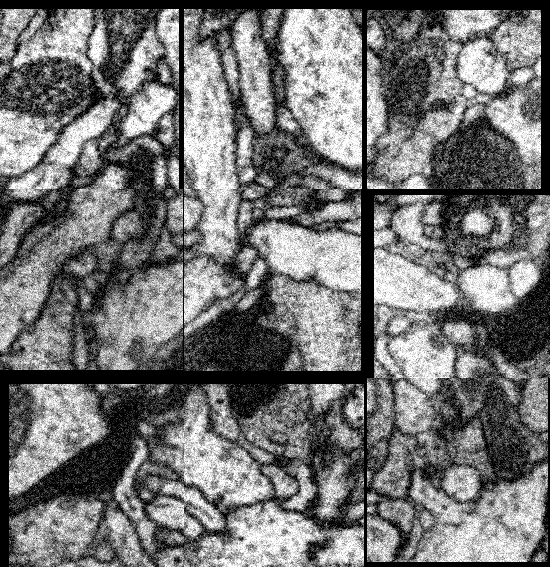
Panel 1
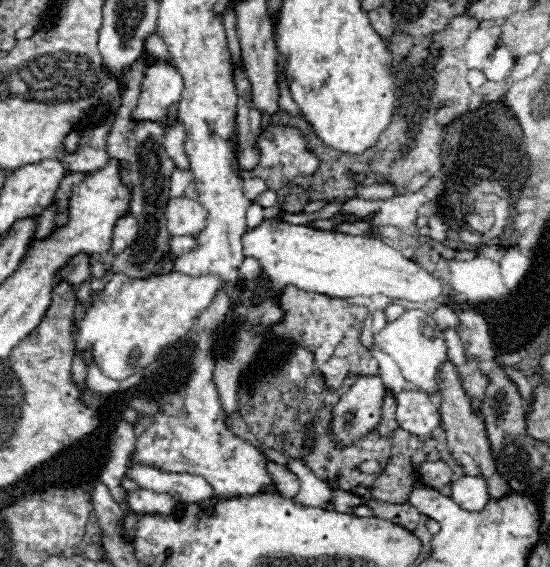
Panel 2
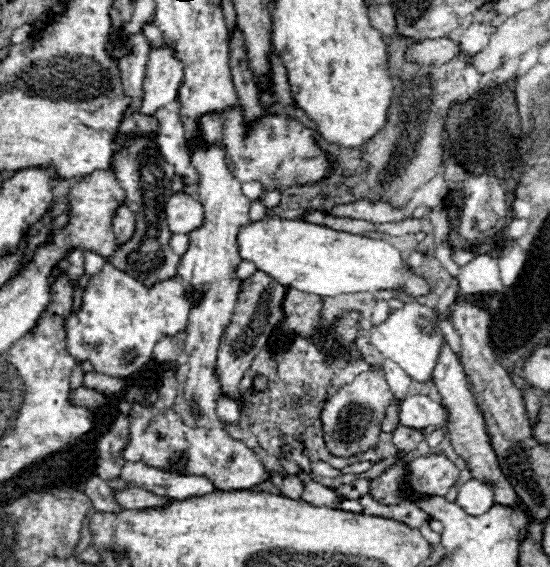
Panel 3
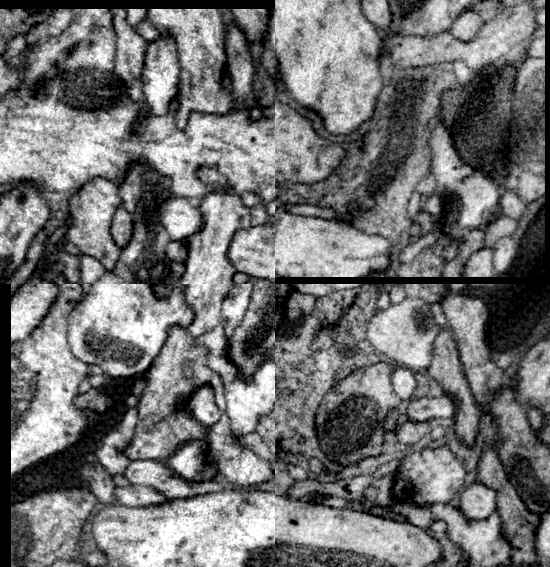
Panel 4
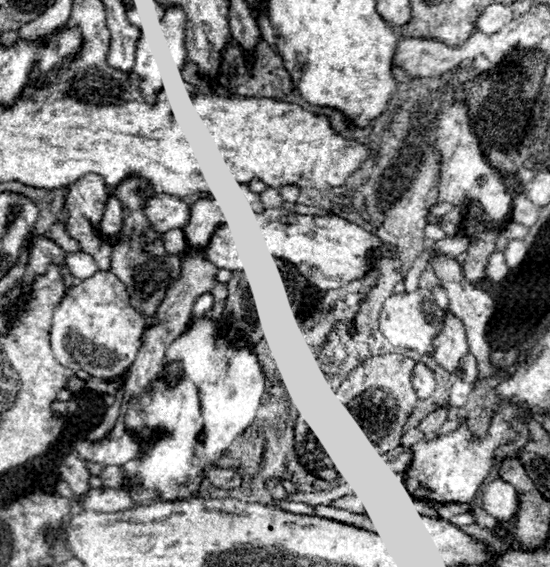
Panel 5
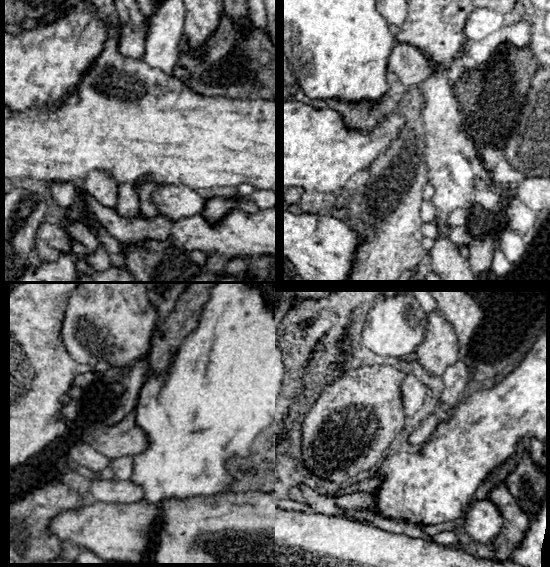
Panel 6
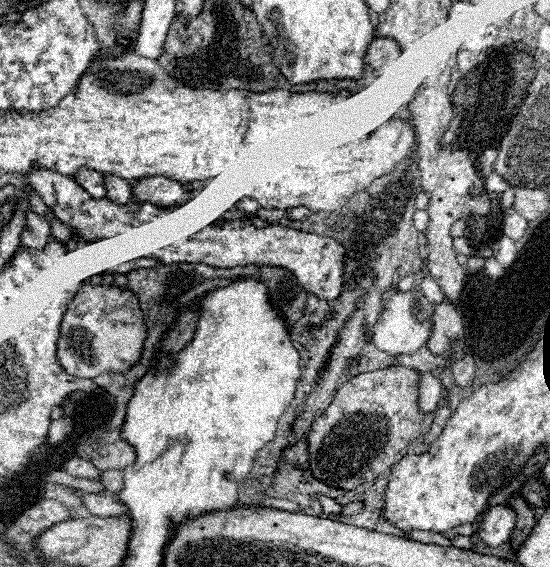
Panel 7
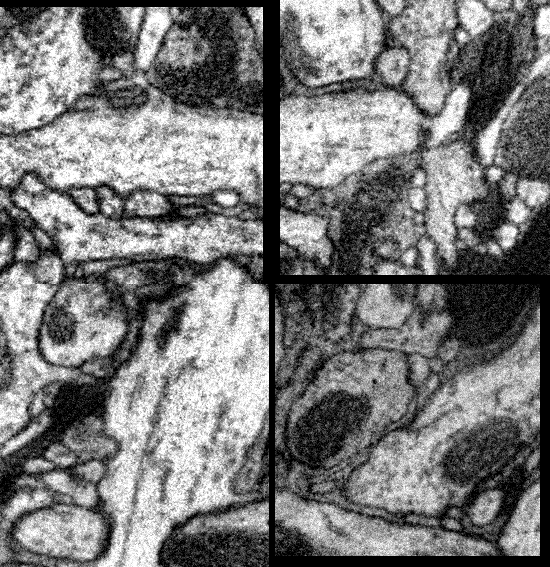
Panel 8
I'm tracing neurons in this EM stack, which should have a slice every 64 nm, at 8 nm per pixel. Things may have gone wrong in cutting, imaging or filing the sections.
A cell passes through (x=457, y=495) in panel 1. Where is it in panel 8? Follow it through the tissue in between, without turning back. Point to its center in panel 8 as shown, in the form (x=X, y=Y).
(x=486, y=507)

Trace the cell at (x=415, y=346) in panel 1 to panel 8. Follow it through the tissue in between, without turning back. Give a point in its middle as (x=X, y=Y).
(x=388, y=292)

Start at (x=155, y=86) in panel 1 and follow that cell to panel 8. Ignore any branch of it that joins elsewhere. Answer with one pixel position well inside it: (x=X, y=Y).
(x=157, y=20)

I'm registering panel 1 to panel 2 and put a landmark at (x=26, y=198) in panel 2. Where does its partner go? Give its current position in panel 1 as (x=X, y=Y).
(x=25, y=189)

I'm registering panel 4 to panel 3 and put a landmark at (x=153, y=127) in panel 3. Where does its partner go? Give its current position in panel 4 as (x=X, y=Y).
(x=152, y=136)

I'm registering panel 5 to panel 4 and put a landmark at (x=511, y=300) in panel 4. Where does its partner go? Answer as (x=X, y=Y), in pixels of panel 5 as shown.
(x=517, y=298)

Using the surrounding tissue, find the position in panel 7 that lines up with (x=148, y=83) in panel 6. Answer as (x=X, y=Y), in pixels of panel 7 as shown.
(x=137, y=76)

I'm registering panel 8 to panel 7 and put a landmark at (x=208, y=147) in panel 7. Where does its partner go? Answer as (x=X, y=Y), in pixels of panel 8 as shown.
(x=202, y=164)

